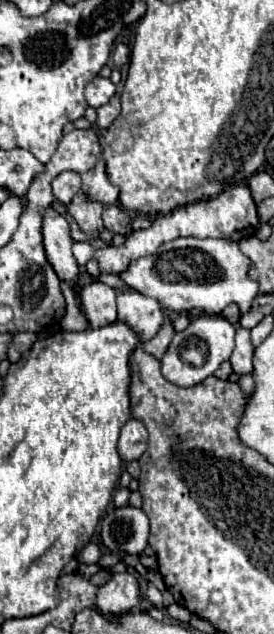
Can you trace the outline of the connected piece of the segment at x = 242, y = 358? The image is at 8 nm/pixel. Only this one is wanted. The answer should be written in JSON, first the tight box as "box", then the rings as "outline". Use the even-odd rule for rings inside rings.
{"box":[230,327,254,375],"outline":[[[240,327],[236,331],[236,347],[234,347],[234,353],[230,357],[234,373],[238,373],[238,375],[252,373],[252,357],[254,357],[254,347],[250,341],[250,331]]]}

